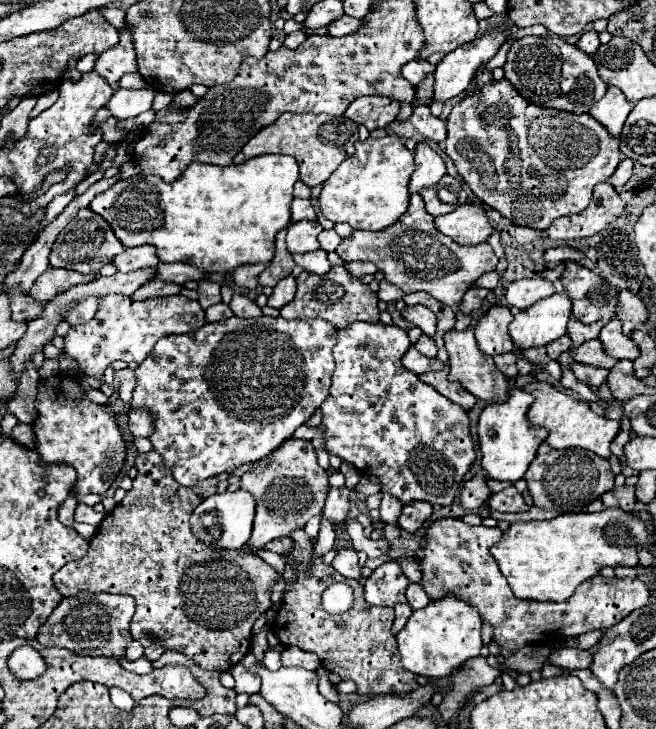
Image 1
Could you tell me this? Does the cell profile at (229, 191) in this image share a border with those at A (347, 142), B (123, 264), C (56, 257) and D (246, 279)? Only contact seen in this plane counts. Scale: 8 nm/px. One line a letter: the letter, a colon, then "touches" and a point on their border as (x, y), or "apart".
A: touches (273, 153)
B: touches (147, 244)
C: touches (108, 225)
D: touches (246, 264)

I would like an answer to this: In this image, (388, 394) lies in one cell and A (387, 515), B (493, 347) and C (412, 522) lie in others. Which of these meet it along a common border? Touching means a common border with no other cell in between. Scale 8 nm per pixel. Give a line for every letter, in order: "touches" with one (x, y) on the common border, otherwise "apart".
A: touches (394, 496)
B: apart
C: touches (422, 500)

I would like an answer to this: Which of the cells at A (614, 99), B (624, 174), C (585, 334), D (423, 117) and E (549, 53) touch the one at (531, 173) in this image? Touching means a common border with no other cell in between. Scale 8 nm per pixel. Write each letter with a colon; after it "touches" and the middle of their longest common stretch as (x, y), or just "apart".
A: touches (602, 124)
B: touches (615, 169)
C: apart
D: touches (446, 130)
E: touches (541, 105)

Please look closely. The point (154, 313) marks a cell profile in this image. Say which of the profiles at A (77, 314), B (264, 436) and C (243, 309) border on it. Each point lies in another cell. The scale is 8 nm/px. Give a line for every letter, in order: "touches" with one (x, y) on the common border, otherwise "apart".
A: touches (90, 318)
B: touches (167, 335)
C: apart

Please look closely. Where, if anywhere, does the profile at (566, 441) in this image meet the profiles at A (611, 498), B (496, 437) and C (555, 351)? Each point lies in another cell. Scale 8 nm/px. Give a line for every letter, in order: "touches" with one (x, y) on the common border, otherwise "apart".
A: apart
B: touches (529, 419)
C: apart

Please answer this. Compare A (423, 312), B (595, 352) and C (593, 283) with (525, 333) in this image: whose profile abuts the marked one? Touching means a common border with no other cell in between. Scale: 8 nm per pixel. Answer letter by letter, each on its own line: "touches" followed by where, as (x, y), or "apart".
A: apart
B: apart
C: touches (571, 301)

